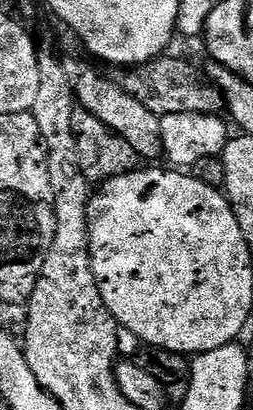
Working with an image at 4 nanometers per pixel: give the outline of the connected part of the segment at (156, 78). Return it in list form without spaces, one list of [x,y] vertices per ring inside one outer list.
[[[165,53],[138,67],[129,67],[123,72],[122,85],[134,101],[142,101],[150,113],[161,117],[174,113],[198,113],[199,115],[223,116],[226,111],[224,95],[217,89],[203,70],[184,59],[175,59]]]

